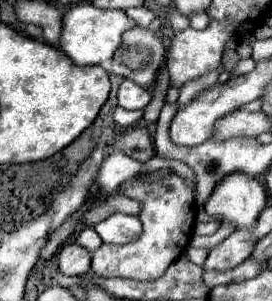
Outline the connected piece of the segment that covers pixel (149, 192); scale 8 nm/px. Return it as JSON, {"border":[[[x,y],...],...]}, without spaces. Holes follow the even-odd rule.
{"border":[[[175,172],[161,182],[161,186],[149,186],[141,182],[141,176],[133,178],[133,182],[123,184],[127,196],[143,202],[143,212],[139,214],[143,222],[143,234],[139,240],[129,242],[125,246],[103,244],[93,252],[91,270],[99,278],[133,278],[139,282],[157,280],[165,274],[165,270],[185,252],[191,240],[191,230],[195,222],[195,194],[189,182],[179,178]],[[191,206],[191,214],[189,214]]]}

